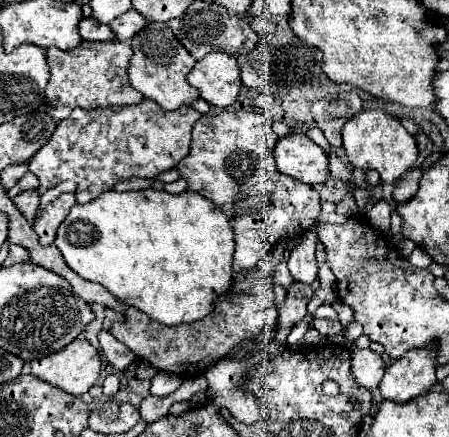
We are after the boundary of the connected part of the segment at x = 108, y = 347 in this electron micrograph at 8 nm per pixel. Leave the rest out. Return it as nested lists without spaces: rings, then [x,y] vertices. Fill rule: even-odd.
[[[101,331],[99,333],[99,341],[101,341],[101,349],[105,359],[115,367],[115,369],[127,369],[137,357],[135,353],[131,353],[123,343],[119,343],[111,333]]]

